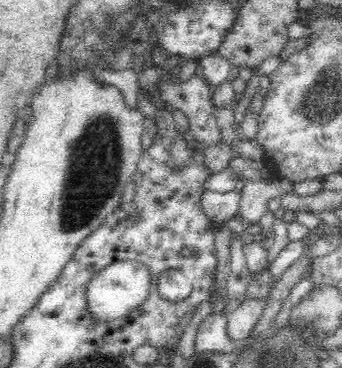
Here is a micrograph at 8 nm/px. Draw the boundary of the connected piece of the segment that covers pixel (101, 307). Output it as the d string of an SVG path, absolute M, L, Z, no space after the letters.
M120 261L105 266L87 282L87 308L98 322L117 319L140 310L150 294L149 269L138 261Z

